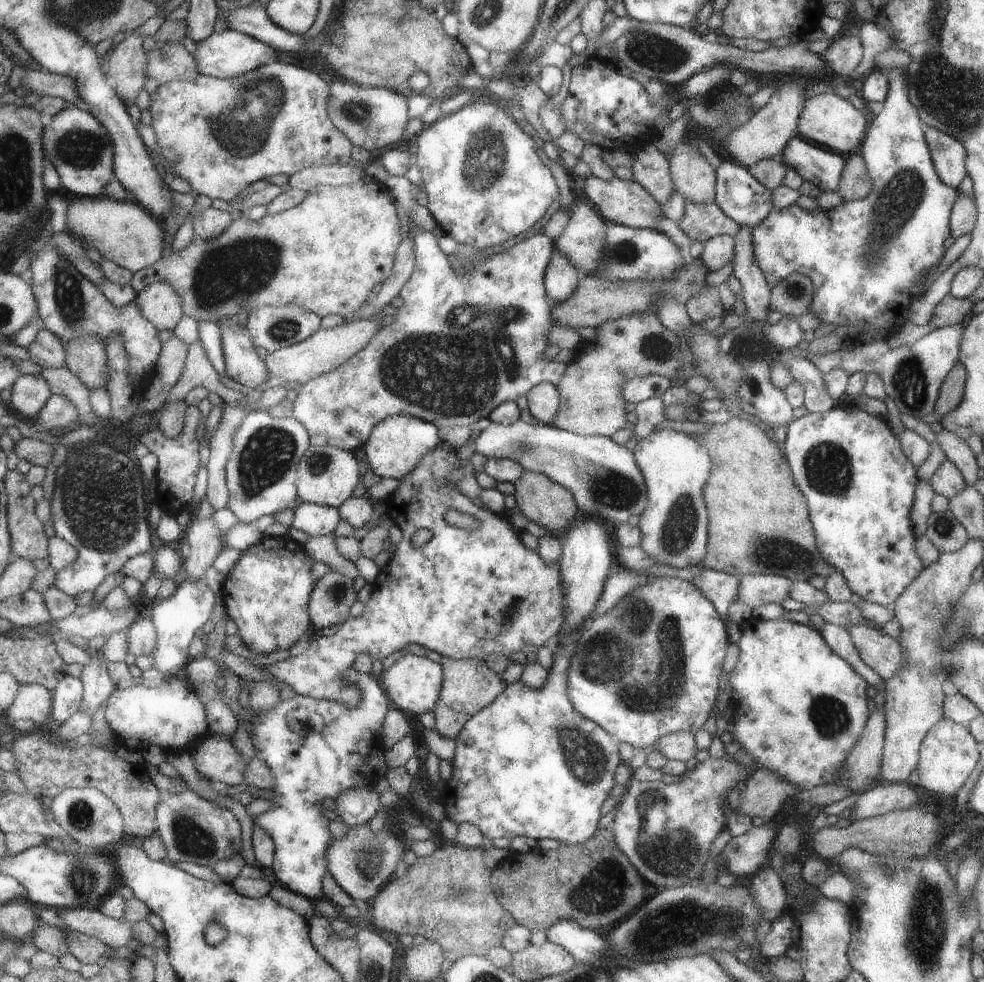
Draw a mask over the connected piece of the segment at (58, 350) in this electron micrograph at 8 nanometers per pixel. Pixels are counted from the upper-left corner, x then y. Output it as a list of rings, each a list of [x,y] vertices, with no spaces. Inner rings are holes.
[[[42,328],[36,341],[29,347],[30,360],[46,368],[68,367],[68,354],[64,340],[52,330]]]

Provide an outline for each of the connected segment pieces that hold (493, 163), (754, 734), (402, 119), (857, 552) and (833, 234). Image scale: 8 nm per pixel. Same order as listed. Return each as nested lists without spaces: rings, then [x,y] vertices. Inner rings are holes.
[[[472,102],[469,106],[465,106],[456,113],[445,117],[442,116],[434,124],[426,126],[422,134],[415,139],[415,142],[418,144],[417,166],[421,169],[424,188],[429,197],[427,206],[446,235],[454,238],[460,245],[474,246],[474,248],[481,250],[486,249],[488,246],[502,244],[533,227],[548,212],[548,208],[550,208],[552,203],[555,200],[560,200],[559,188],[550,168],[536,154],[536,146],[538,144],[534,144],[534,140],[524,130],[520,130],[520,126],[496,104]]]
[[[750,618],[741,624],[742,638],[738,642],[739,647],[739,660],[736,666],[726,673],[725,678],[730,682],[728,688],[731,698],[732,708],[736,709],[736,719],[732,722],[732,742],[737,743],[745,753],[749,754],[755,759],[756,768],[772,770],[772,774],[778,774],[780,780],[784,782],[792,782],[792,786],[798,786],[800,792],[802,790],[813,790],[819,785],[836,785],[842,786],[842,778],[840,774],[844,774],[844,762],[849,757],[852,746],[855,746],[863,733],[864,726],[868,722],[870,708],[868,708],[868,695],[869,688],[868,682],[852,668],[852,664],[848,664],[844,658],[840,658],[835,654],[822,638],[819,630],[811,626],[804,626],[804,624],[797,624],[790,620],[772,620],[764,621],[762,619]]]
[[[332,81],[332,99],[328,110],[340,128],[355,143],[373,154],[379,154],[384,148],[394,146],[406,135],[410,116],[410,100],[406,94],[400,94],[390,88],[363,86],[354,82]]]
[[[853,402],[826,412],[809,413],[792,420],[783,452],[796,486],[806,498],[820,554],[844,576],[852,593],[867,602],[892,606],[925,567],[914,550],[917,536],[910,520],[918,480],[916,471],[904,456],[900,440],[886,418],[872,416]]]
[[[904,68],[890,69],[896,73],[894,80],[889,83],[889,92],[886,96],[886,100],[883,102],[883,110],[876,114],[876,117],[870,126],[868,126],[868,134],[864,136],[864,140],[860,146],[859,154],[862,156],[864,163],[866,164],[866,171],[868,177],[872,180],[872,192],[864,199],[858,199],[854,201],[845,201],[836,206],[836,208],[825,210],[804,210],[794,204],[794,206],[788,206],[788,208],[782,208],[782,210],[772,210],[752,232],[752,246],[753,254],[756,258],[756,265],[764,272],[764,278],[766,278],[766,284],[768,288],[774,289],[778,282],[781,282],[790,276],[790,274],[804,274],[812,280],[814,284],[814,296],[812,296],[812,302],[810,302],[810,308],[808,312],[814,314],[816,318],[820,318],[822,322],[828,324],[840,324],[840,326],[848,326],[852,324],[858,324],[863,322],[865,324],[864,331],[860,332],[859,340],[863,343],[874,343],[875,340],[868,338],[870,332],[874,330],[880,330],[880,328],[886,328],[886,326],[892,325],[896,329],[899,329],[902,324],[907,322],[908,308],[910,304],[916,299],[912,296],[912,286],[918,278],[924,276],[924,272],[928,268],[932,268],[938,260],[942,260],[944,256],[944,242],[950,237],[949,219],[952,214],[952,206],[958,198],[958,190],[951,188],[948,184],[944,184],[940,180],[940,176],[936,174],[936,168],[934,168],[934,162],[932,162],[932,156],[925,138],[925,129],[922,120],[920,120],[920,114],[916,110],[916,106],[912,106],[910,98],[908,98],[908,82],[906,82],[906,72]]]

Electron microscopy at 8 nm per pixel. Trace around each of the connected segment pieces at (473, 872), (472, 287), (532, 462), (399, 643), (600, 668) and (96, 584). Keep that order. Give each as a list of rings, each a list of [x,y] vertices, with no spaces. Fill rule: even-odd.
[[[456,842],[439,844],[438,850],[432,856],[420,857],[418,862],[410,867],[409,873],[403,878],[394,878],[370,904],[372,925],[382,932],[394,932],[400,935],[424,936],[427,941],[440,943],[446,952],[446,957],[453,962],[460,961],[469,955],[484,955],[488,950],[498,948],[507,930],[515,925],[515,920],[504,910],[496,900],[490,888],[490,874],[495,868],[486,868],[484,864],[484,848],[467,848]]]
[[[416,231],[416,267],[415,272],[410,281],[404,286],[400,296],[404,299],[404,305],[399,308],[392,324],[384,326],[374,338],[372,342],[356,354],[346,364],[332,370],[327,374],[322,374],[308,384],[304,385],[302,392],[299,392],[299,397],[295,401],[296,410],[293,417],[311,431],[311,442],[315,446],[331,445],[343,450],[356,452],[363,449],[369,441],[371,441],[372,434],[375,433],[376,428],[384,421],[395,416],[412,416],[412,418],[421,418],[426,422],[434,422],[442,429],[450,429],[454,426],[471,427],[480,422],[483,418],[488,418],[500,405],[506,401],[516,401],[520,396],[527,396],[528,392],[542,384],[548,382],[558,386],[560,380],[564,378],[564,372],[568,368],[568,363],[556,362],[556,360],[549,360],[544,358],[546,348],[550,346],[548,334],[554,326],[552,320],[552,306],[546,295],[546,288],[544,287],[544,272],[546,266],[552,258],[554,249],[554,242],[545,234],[540,233],[528,238],[527,240],[512,246],[509,250],[500,252],[491,257],[484,257],[480,262],[476,262],[474,268],[469,270],[464,265],[455,263],[455,259],[450,254],[446,254],[438,244],[438,237],[434,232]]]
[[[518,421],[510,425],[492,422],[486,430],[481,432],[475,442],[476,452],[485,457],[511,459],[526,470],[546,474],[550,480],[570,490],[582,515],[596,516],[614,524],[614,526],[619,526],[622,523],[627,523],[633,515],[642,516],[642,512],[646,510],[647,487],[642,472],[637,467],[634,454],[625,446],[614,443],[610,437],[578,435],[553,425],[526,424],[526,422]]]
[[[444,441],[443,445],[440,446],[438,450],[432,450],[432,454],[428,454],[428,456],[424,458],[424,462],[420,464],[420,468],[416,470],[414,474],[408,474],[408,478],[404,478],[395,493],[386,498],[386,512],[389,516],[392,516],[396,525],[403,531],[403,539],[398,545],[398,550],[395,552],[391,561],[379,572],[379,576],[374,583],[373,595],[367,603],[368,608],[366,608],[366,612],[364,612],[360,618],[351,617],[334,636],[322,636],[322,638],[317,638],[312,646],[310,646],[310,650],[304,652],[301,656],[292,655],[282,662],[276,662],[270,666],[263,666],[262,668],[264,668],[268,674],[272,674],[274,678],[286,682],[297,695],[308,696],[318,700],[330,700],[330,702],[336,702],[336,704],[346,704],[348,708],[356,708],[356,706],[362,704],[364,694],[356,684],[345,683],[343,676],[344,672],[348,672],[348,668],[354,666],[354,662],[358,660],[360,654],[372,654],[375,660],[384,660],[388,656],[398,652],[398,650],[407,651],[410,644],[419,644],[442,656],[448,656],[454,659],[482,659],[484,656],[488,656],[488,654],[498,654],[498,656],[508,657],[512,652],[521,652],[526,655],[535,652],[538,648],[543,646],[546,640],[558,635],[558,632],[562,630],[562,622],[564,622],[564,588],[562,588],[562,576],[560,576],[559,562],[546,564],[536,552],[530,552],[530,550],[520,542],[520,536],[518,536],[516,532],[512,532],[512,528],[508,526],[508,522],[504,522],[500,516],[492,514],[490,510],[478,506],[480,504],[476,504],[474,499],[468,498],[468,496],[458,488],[458,484],[452,482],[452,480],[448,478],[448,476],[450,476],[452,472],[456,472],[458,468],[461,467],[460,456],[458,456],[457,449],[454,448],[450,442]],[[450,510],[457,510],[475,516],[480,521],[480,528],[468,530],[468,528],[452,526],[452,524],[448,522],[449,520],[446,520],[446,514],[448,514]],[[420,529],[430,530],[433,536],[428,544],[416,548],[414,542],[412,542],[412,537]]]
[[[658,576],[650,580],[644,586],[636,586],[626,598],[616,602],[606,614],[598,614],[594,622],[584,630],[576,642],[576,654],[570,658],[570,668],[568,668],[568,700],[572,708],[576,710],[582,718],[590,720],[600,726],[611,737],[616,738],[619,743],[629,743],[637,751],[646,748],[656,742],[656,738],[664,737],[666,734],[678,733],[681,731],[695,733],[702,729],[705,722],[712,714],[712,708],[716,704],[719,684],[722,681],[722,666],[729,646],[729,635],[726,632],[726,622],[722,620],[712,602],[690,582],[682,578],[672,578],[672,576]]]
[[[90,444],[78,452],[73,447],[70,460],[59,467],[52,501],[52,522],[57,535],[74,544],[80,552],[76,564],[59,572],[55,586],[62,592],[74,598],[87,591],[95,593],[110,574],[122,572],[132,558],[147,554],[154,548],[154,528],[150,526],[144,474],[136,462],[135,458],[132,460],[106,444]]]

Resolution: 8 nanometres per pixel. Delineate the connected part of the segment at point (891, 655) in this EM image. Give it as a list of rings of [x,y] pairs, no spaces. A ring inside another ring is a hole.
[[[848,624],[844,626],[857,647],[860,659],[875,675],[883,680],[894,676],[902,666],[902,646],[880,628],[869,625]]]

